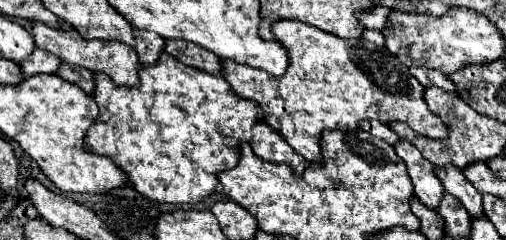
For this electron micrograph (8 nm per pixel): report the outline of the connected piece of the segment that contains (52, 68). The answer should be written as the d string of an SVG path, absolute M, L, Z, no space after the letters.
M36 49L36 53L32 53L32 57L28 57L28 61L22 61L20 67L24 69L26 77L40 75L40 73L52 73L54 75L54 73L58 73L60 61L56 55Z

